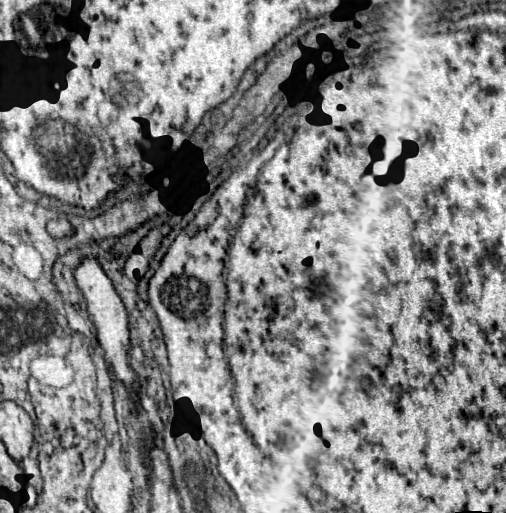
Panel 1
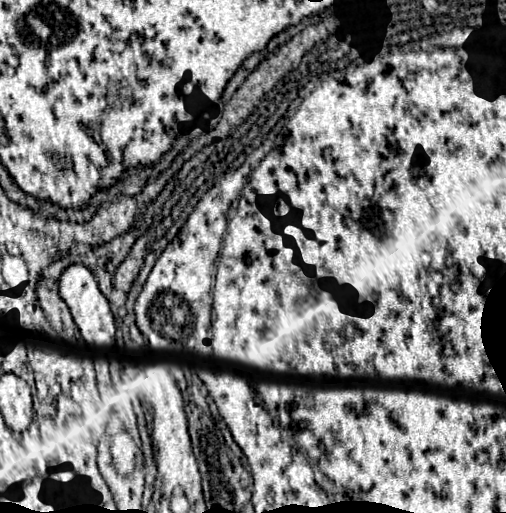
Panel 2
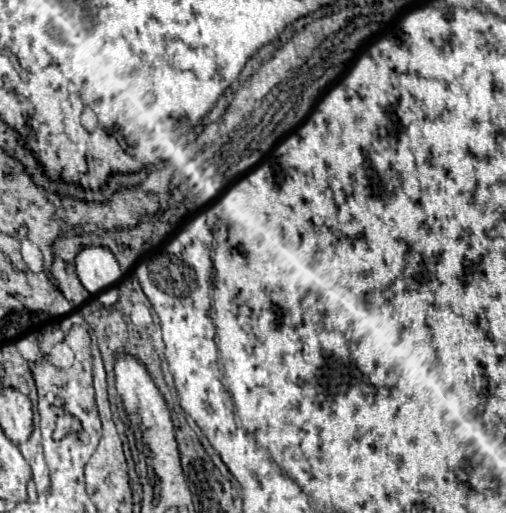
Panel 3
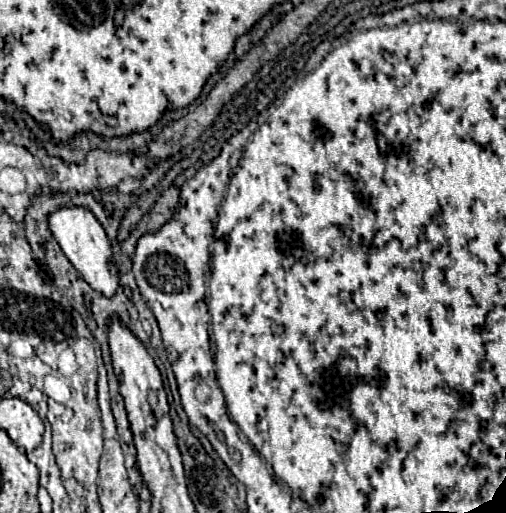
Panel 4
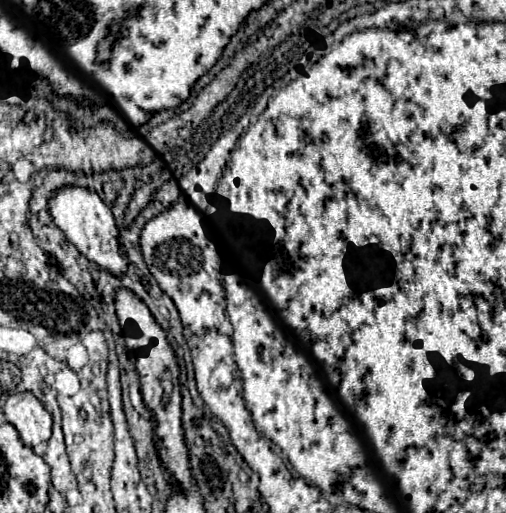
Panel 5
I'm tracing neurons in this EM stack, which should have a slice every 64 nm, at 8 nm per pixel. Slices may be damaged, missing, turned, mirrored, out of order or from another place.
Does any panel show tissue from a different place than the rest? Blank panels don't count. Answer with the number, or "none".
none

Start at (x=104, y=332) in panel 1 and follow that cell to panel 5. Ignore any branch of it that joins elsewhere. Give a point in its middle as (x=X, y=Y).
(x=79, y=213)

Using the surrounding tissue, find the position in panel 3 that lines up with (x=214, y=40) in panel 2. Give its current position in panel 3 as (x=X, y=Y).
(x=226, y=37)

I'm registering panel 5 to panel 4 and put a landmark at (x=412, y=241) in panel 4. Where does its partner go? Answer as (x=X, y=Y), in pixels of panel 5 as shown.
(x=399, y=252)

